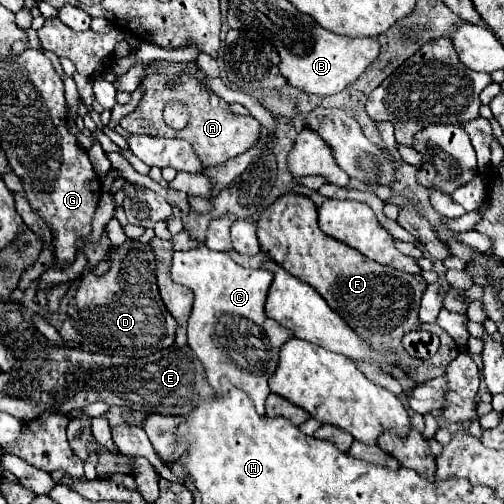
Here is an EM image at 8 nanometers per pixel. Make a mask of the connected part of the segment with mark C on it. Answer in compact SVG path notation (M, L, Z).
M200 244L186 252L174 250L174 258L172 258L172 280L194 292L194 308L188 318L188 346L204 364L208 382L212 384L214 390L218 390L218 378L226 376L236 388L244 390L254 400L254 406L260 416L265 414L266 396L270 394L268 378L276 370L278 348L292 336L282 326L278 326L278 336L276 334L272 336L264 326L268 320L268 316L264 314L264 302L272 278L274 278L272 272L264 268L256 268L256 270L244 268L236 264L226 252L214 252L206 244Z

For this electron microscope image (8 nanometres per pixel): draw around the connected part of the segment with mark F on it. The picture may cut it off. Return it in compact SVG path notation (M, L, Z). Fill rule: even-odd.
M286 192L274 200L262 212L256 224L256 236L262 252L268 258L272 258L284 270L292 272L292 276L308 282L362 338L378 348L394 348L398 354L398 366L416 384L442 376L446 366L458 356L458 346L436 322L418 322L420 298L428 286L422 274L408 274L382 266L374 260L368 260L348 244L340 244L338 240L322 234L316 220L316 206L308 196ZM410 330L434 332L440 338L440 352L436 352L430 360L412 358L402 346L402 336Z

